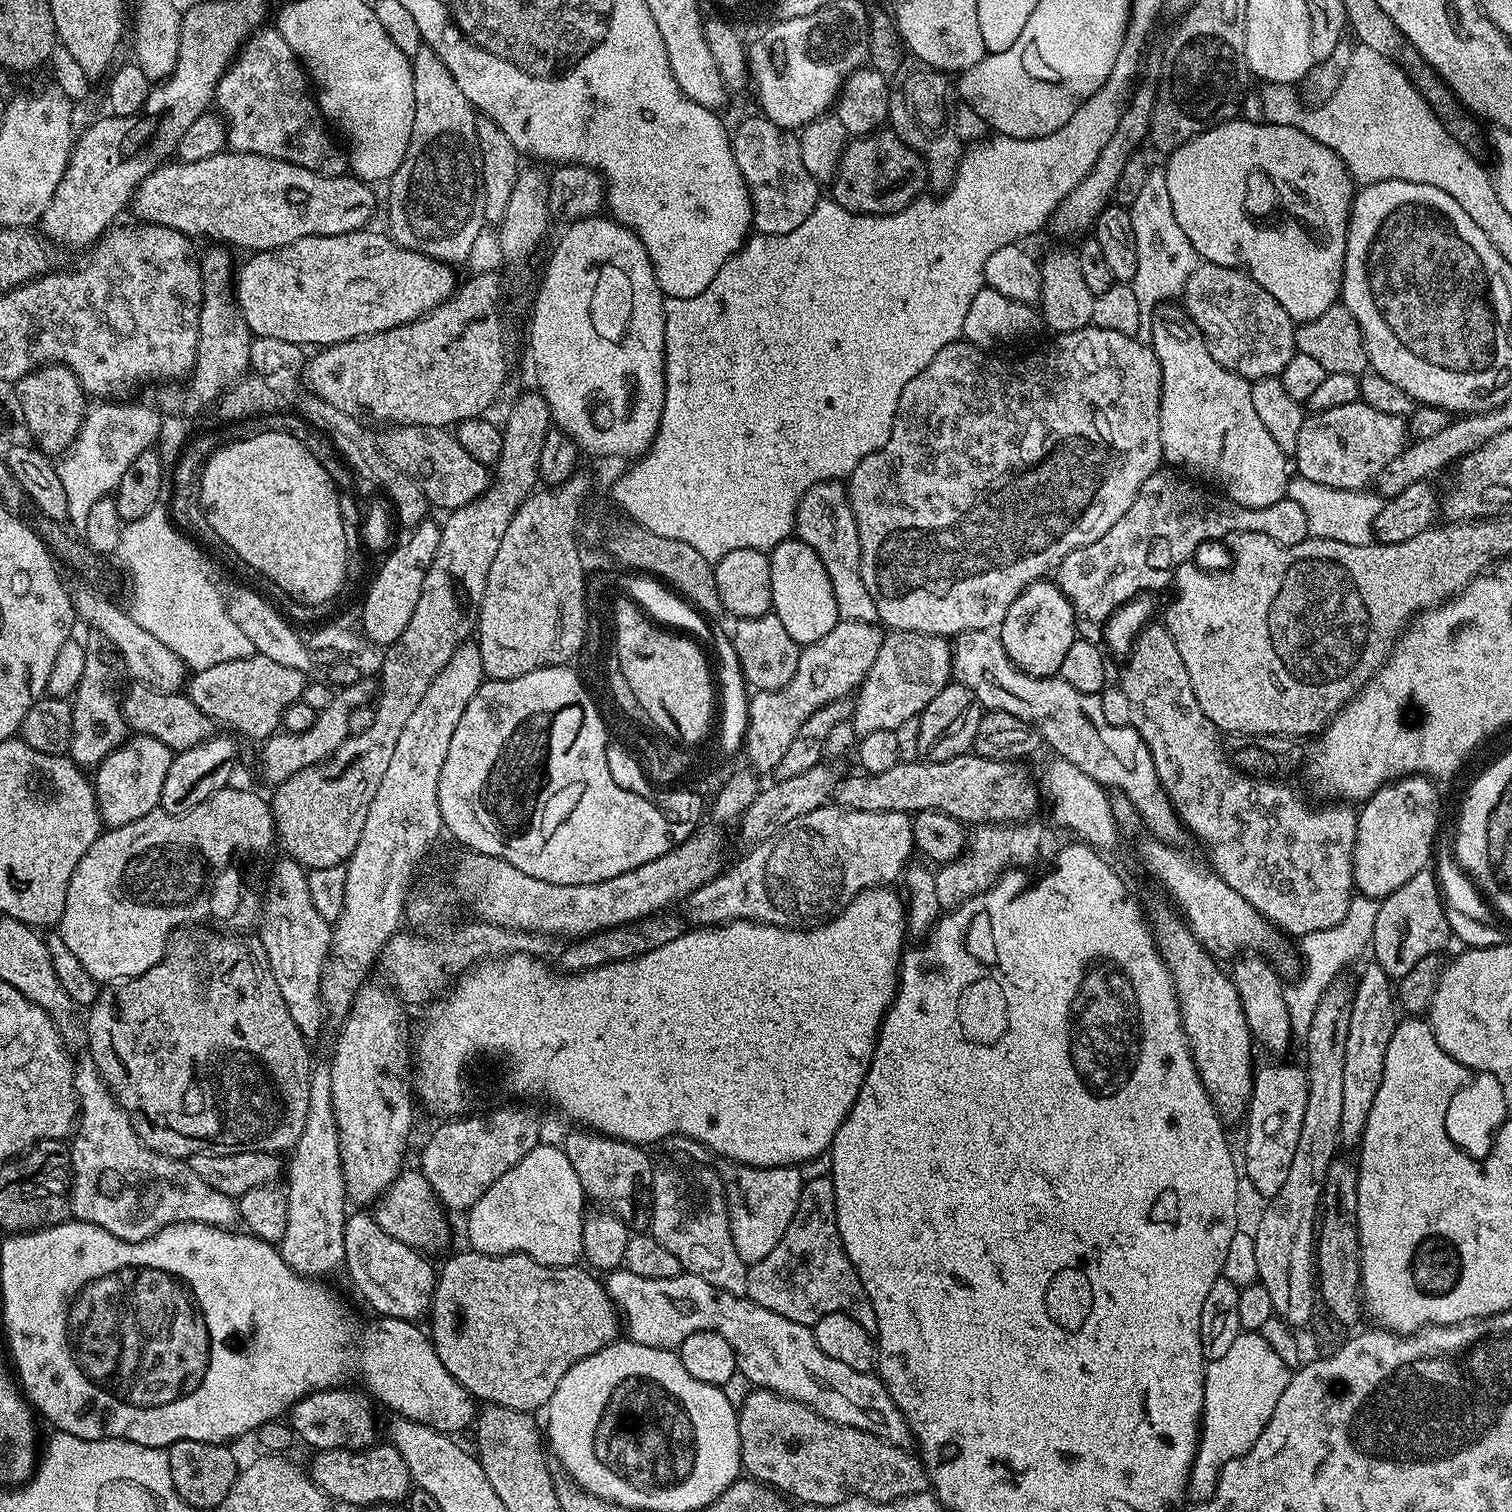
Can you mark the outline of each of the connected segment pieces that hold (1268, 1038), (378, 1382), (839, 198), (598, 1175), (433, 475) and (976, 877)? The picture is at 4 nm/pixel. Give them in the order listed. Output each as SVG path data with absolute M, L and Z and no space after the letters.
M1240 954L1235 957L1236 965L1230 968L1234 986L1240 995L1242 1010L1253 1035L1272 1052L1284 1052L1292 1044L1294 1033L1294 1012L1288 1009L1284 997L1284 984L1278 973L1272 969L1271 959L1260 954Z
M380 1318L375 1322L360 1342L360 1374L371 1395L397 1417L429 1424L439 1432L457 1434L463 1428L471 1429L478 1416L477 1401L442 1366L429 1333L411 1320Z
M877 130L869 136L849 139L836 171L836 179L831 181L830 196L838 206L862 216L892 216L903 208L909 208L912 201L923 193L920 191L925 191L927 178L925 161L919 152L900 141L891 130Z
M572 1130L562 1141L566 1158L582 1182L582 1190L589 1201L597 1200L603 1206L627 1224L629 1229L644 1230L649 1227L652 1215L652 1177L654 1167L645 1149L639 1144L625 1140L613 1140L591 1130Z
M402 424L389 429L378 440L383 459L405 472L423 490L429 505L455 510L477 500L490 487L489 469L470 458L451 431L417 424Z
M1033 818L1011 824L982 824L973 827L959 858L935 869L941 909L951 910L975 896L983 896L996 885L1001 876L1012 870L1008 868L1034 863L1040 852L1040 843L1044 840L1044 828L1038 821Z

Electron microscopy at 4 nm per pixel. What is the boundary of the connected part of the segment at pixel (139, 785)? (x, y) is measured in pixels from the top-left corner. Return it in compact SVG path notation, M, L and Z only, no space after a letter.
M132 734L96 765L94 769L96 805L100 811L101 821L108 828L138 822L138 818L146 818L146 814L160 808L162 786L165 785L166 772L170 768L173 755L172 749L158 742L158 738Z

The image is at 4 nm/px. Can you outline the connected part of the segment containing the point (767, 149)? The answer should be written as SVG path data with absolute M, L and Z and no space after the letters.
M755 114L737 126L731 137L734 158L738 162L738 170L742 170L742 178L748 184L748 192L752 196L752 226L757 233L765 236L781 236L790 234L790 230L798 230L806 218L820 203L821 185L802 166L800 141L795 131L779 128L762 114Z

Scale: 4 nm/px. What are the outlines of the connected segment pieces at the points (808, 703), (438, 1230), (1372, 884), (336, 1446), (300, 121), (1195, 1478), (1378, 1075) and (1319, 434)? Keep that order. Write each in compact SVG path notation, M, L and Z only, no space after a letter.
M841 620L826 638L801 647L798 670L794 670L794 678L790 678L786 687L751 693L749 728L743 751L748 752L748 760L753 764L749 765L757 773L775 773L778 762L782 762L782 754L786 754L790 742L794 742L798 734L798 726L802 726L810 714L824 712L827 704L843 696L851 697L859 689L868 677L870 666L874 666L874 658L878 658L881 639L882 632L876 624Z
M419 1170L408 1171L401 1171L399 1178L385 1190L375 1205L374 1218L390 1238L398 1238L398 1242L424 1254L440 1252L448 1244L448 1224L440 1220L441 1205L424 1175Z
M1403 776L1384 785L1371 798L1363 801L1358 812L1358 834L1352 859L1352 883L1359 895L1373 898L1389 896L1398 890L1398 886L1402 886L1402 882L1410 882L1414 874L1429 867L1438 840L1436 827L1440 824L1440 796L1432 784L1435 783L1427 776Z
M344 1386L324 1388L320 1392L312 1392L292 1407L291 1428L301 1441L304 1439L312 1447L312 1450L363 1452L377 1443L376 1416L372 1413L373 1401L366 1400L356 1392L347 1392L346 1389Z
M261 27L244 41L236 59L228 65L224 77L218 82L214 108L226 125L226 144L231 151L285 160L323 176L343 176L349 171L345 149L341 145L339 148L328 133L329 125L324 113L320 111L305 69L297 60L294 50L290 50L286 38L282 38L275 27Z
M1241 1331L1222 1358L1207 1361L1204 1370L1204 1414L1200 1442L1188 1479L1189 1501L1205 1504L1218 1486L1220 1471L1226 1462L1244 1456L1258 1442L1258 1434L1270 1422L1282 1390L1286 1390L1290 1368L1284 1365L1281 1353L1260 1332Z
M1372 962L1360 976L1356 993L1350 996L1352 1013L1350 1030L1346 1034L1346 1066L1342 1074L1342 1126L1340 1143L1345 1149L1355 1149L1366 1130L1366 1118L1370 1118L1370 1106L1374 1106L1374 1094L1382 1086L1382 1070L1386 1066L1386 1046L1398 1023L1398 1004L1394 999L1393 981Z
M1363 402L1334 406L1330 410L1305 415L1302 430L1298 430L1294 468L1299 475L1313 482L1320 482L1323 486L1359 492L1367 489L1369 487L1367 484L1371 480L1372 483L1379 481L1384 475L1386 466L1390 466L1390 462L1394 462L1394 458L1398 458L1400 453L1405 451L1404 436L1406 437L1406 420L1403 416L1382 414L1382 410L1374 410L1372 406Z

